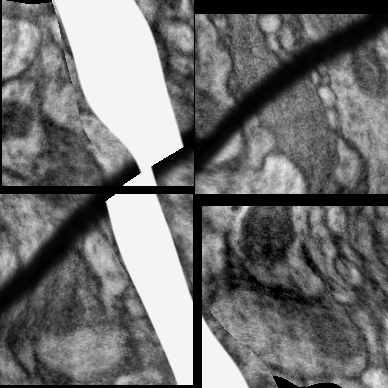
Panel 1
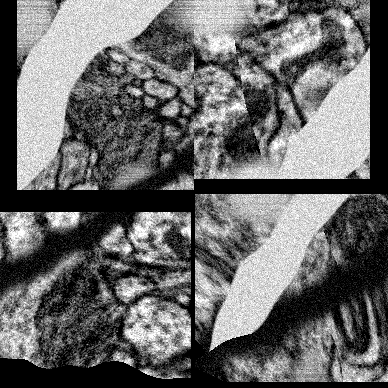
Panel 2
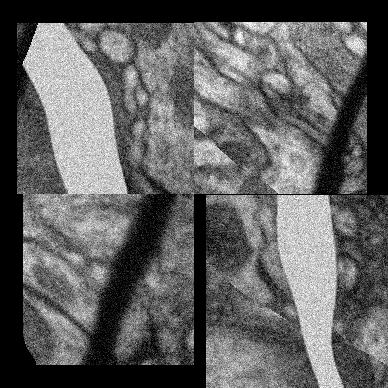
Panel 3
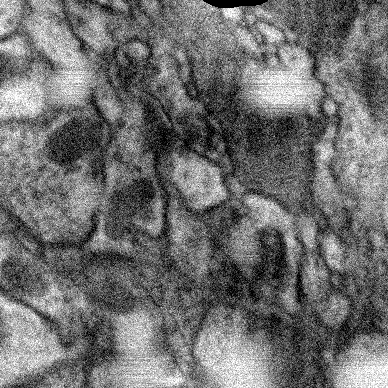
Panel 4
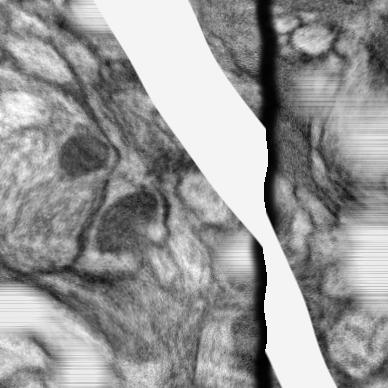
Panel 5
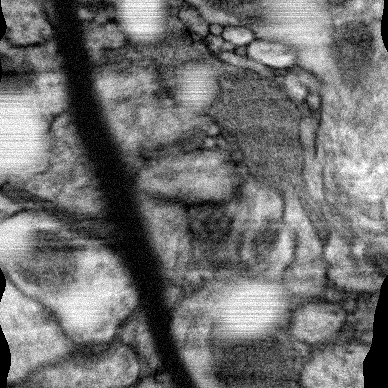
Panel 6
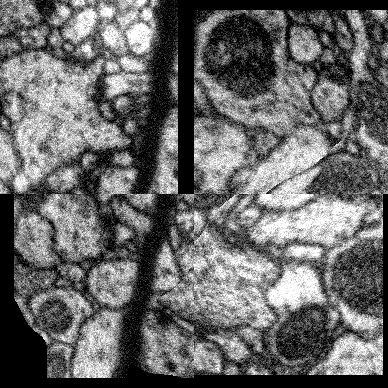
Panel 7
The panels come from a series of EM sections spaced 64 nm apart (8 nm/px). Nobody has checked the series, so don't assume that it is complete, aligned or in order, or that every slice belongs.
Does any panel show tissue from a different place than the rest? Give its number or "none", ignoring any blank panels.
7

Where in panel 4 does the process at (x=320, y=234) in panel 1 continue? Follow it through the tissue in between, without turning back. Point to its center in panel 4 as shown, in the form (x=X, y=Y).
(x=306, y=232)

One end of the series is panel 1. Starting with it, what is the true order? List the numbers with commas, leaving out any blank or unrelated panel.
1, 3, 4, 5, 6, 2

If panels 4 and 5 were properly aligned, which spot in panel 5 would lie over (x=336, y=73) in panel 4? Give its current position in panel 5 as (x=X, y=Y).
(x=360, y=40)

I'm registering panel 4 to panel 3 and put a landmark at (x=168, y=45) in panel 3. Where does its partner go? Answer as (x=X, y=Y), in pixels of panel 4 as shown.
(x=349, y=56)

